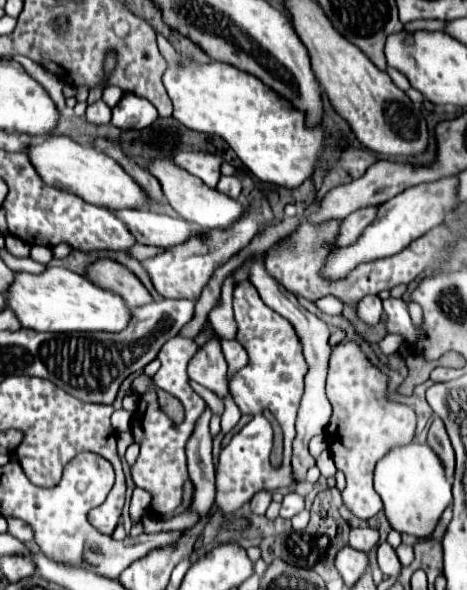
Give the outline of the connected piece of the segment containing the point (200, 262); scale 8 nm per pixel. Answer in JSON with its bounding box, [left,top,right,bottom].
[142,215,258,299]

